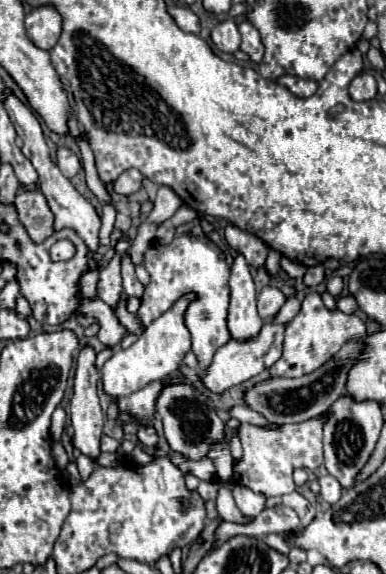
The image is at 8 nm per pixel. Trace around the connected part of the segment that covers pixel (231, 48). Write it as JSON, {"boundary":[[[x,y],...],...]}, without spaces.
{"boundary":[[[227,19],[227,21],[221,21],[219,25],[215,25],[211,31],[211,39],[213,39],[215,47],[225,53],[235,53],[241,43],[239,31],[237,31],[237,25],[233,19]]]}

